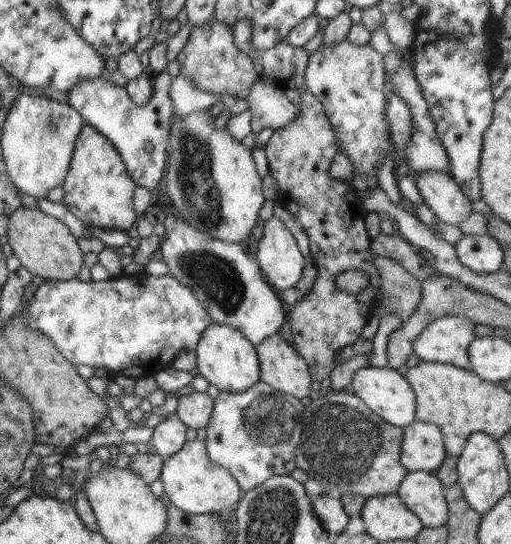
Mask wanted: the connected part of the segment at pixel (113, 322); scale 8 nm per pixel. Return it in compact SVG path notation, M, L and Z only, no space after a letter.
M141 271L135 276L107 278L103 281L51 280L38 285L28 307L21 313L31 329L46 335L54 346L74 365L89 365L107 370L111 376L146 378L171 368L174 357L183 350L196 349L204 329L215 321L199 303L192 289L170 274L163 277Z

